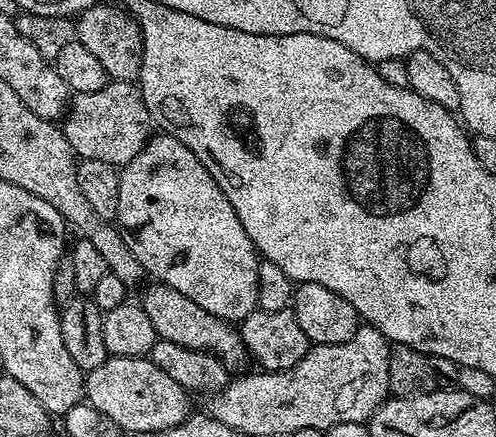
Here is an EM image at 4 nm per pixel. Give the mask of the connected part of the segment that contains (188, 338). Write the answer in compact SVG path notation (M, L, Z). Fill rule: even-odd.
M157 282L148 284L141 289L143 292L140 303L144 314L148 314L148 319L152 322L152 330L156 330L158 339L176 342L176 346L210 352L228 370L235 370L234 368L247 362L247 351L237 327L208 314L208 310L196 306L196 302L192 302L192 298L184 298L184 294L180 294L180 290L172 290L172 286Z

